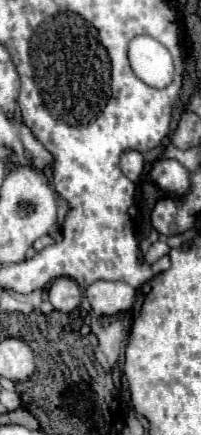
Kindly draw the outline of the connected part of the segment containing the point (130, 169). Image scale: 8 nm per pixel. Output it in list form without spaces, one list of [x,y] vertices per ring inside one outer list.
[[[126,152],[126,154],[122,154],[120,168],[132,182],[138,182],[140,174],[144,170],[144,156],[140,152]]]

